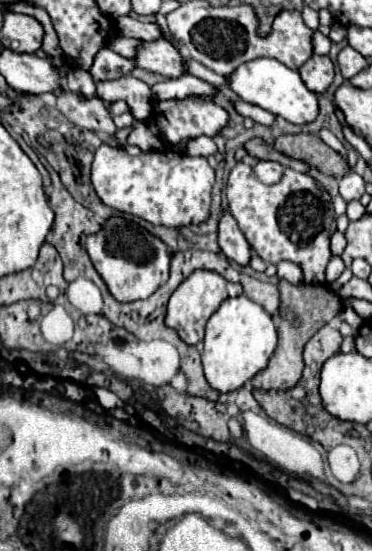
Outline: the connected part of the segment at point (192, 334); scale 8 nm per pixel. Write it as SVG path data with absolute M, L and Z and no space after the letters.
M195 270L189 278L185 278L177 290L171 294L169 304L167 304L167 318L165 324L173 328L179 338L187 344L197 344L205 336L205 324L209 316L221 306L225 298L239 296L243 291L240 283L233 283L225 280L221 274L211 272L211 270Z

